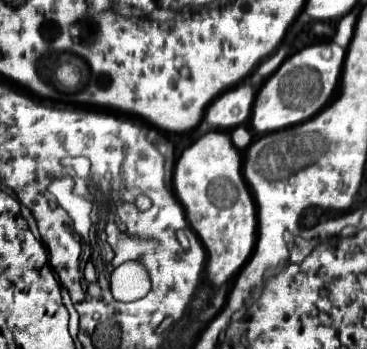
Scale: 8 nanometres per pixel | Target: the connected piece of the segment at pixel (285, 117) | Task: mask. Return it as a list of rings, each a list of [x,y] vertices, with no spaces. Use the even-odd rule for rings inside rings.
[[[317,43],[309,45],[289,59],[283,61],[283,65],[263,83],[263,87],[255,95],[255,103],[251,109],[251,127],[257,133],[271,133],[279,131],[297,123],[303,123],[311,119],[315,113],[319,113],[331,99],[341,67],[345,59],[345,49],[335,43]]]

